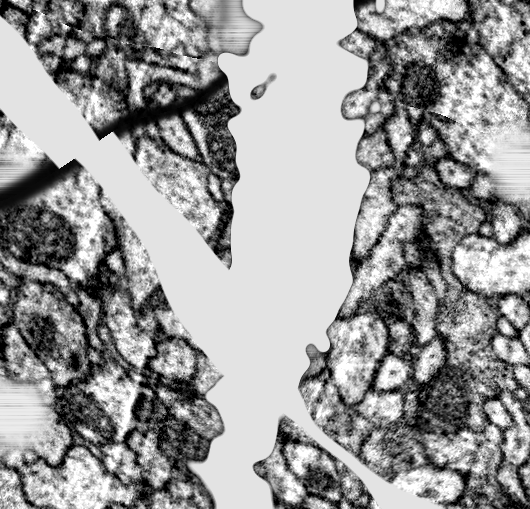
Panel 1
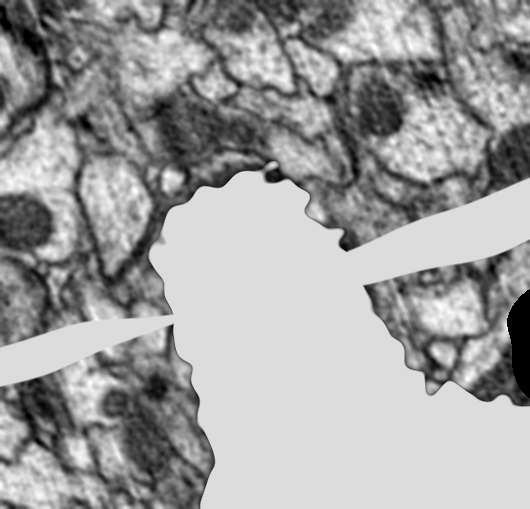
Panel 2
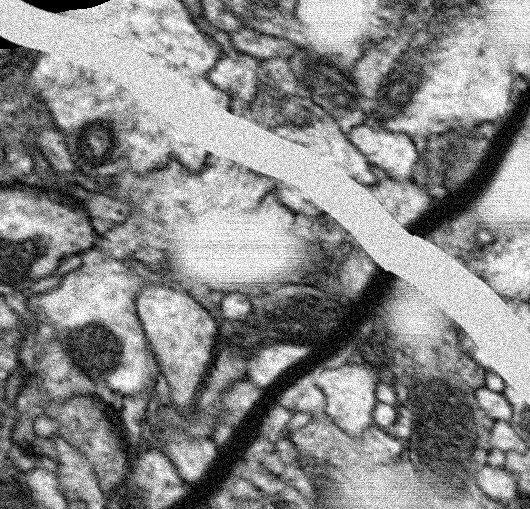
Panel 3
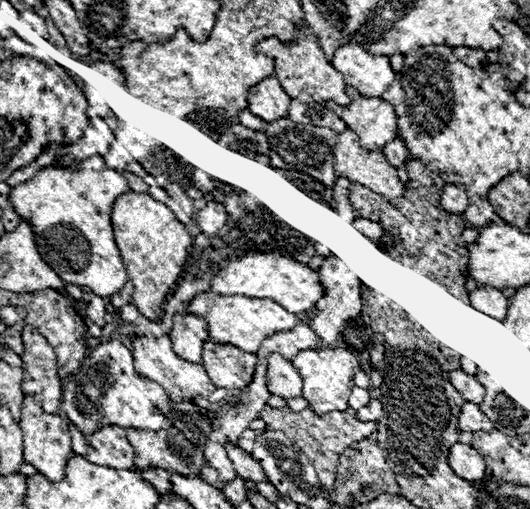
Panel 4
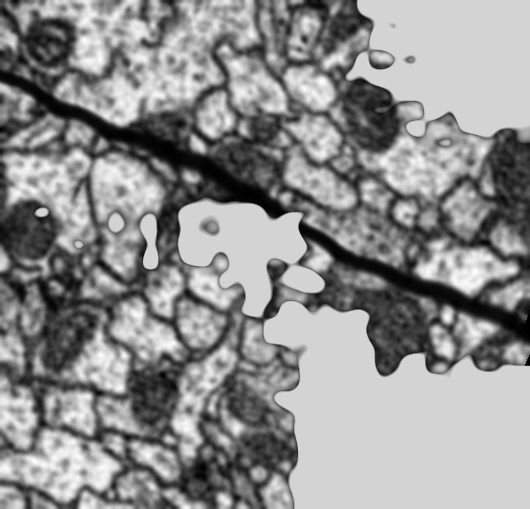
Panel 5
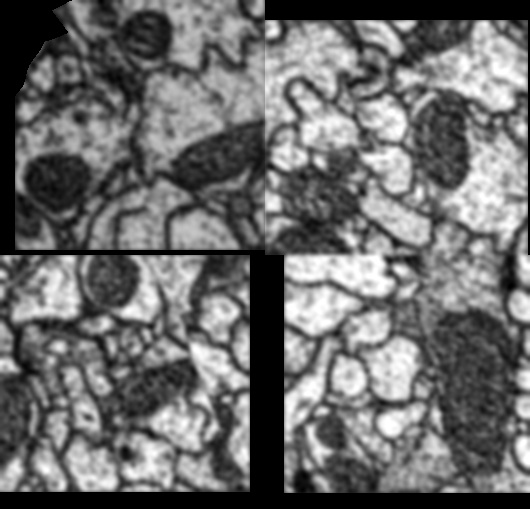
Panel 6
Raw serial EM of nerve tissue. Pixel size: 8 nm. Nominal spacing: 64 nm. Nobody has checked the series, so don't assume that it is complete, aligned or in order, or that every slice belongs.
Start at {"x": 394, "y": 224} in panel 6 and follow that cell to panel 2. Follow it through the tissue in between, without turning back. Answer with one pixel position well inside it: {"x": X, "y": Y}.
{"x": 285, "y": 151}

